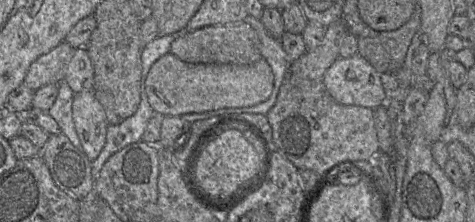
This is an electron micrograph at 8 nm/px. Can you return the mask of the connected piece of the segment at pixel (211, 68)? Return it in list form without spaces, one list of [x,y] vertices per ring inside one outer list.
[[[166,52],[157,58],[145,77],[146,95],[160,117],[190,117],[198,113],[223,114],[260,106],[270,100],[274,76],[267,60],[245,65],[216,65],[185,61]]]

